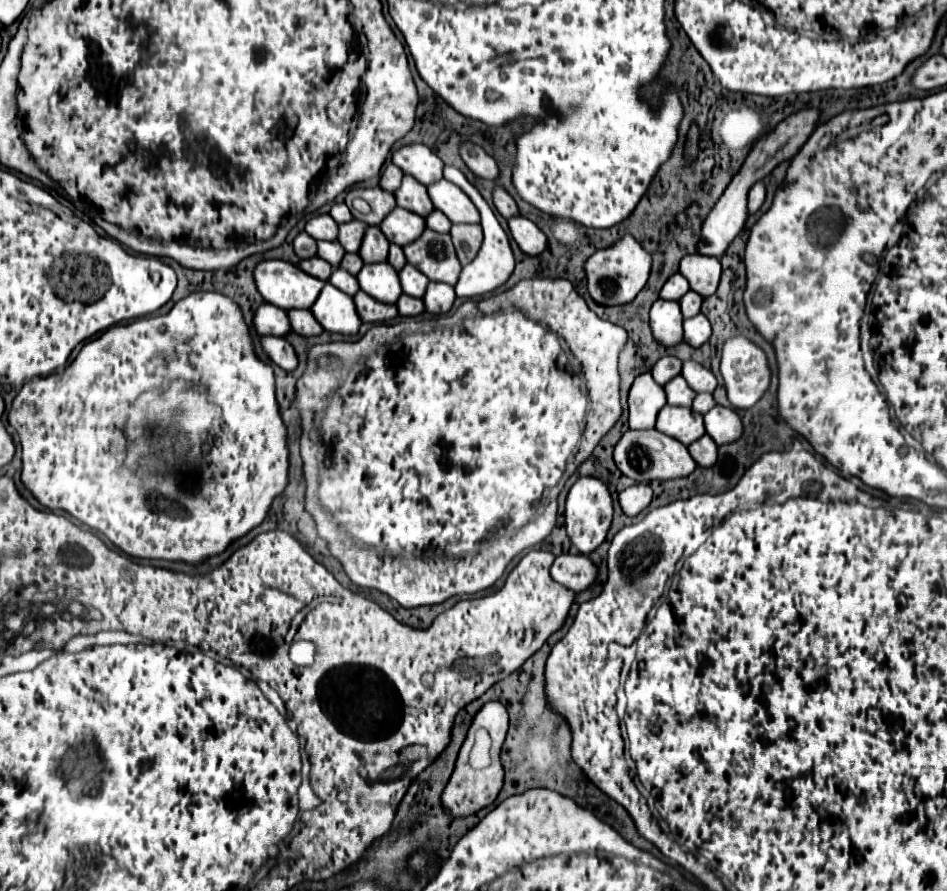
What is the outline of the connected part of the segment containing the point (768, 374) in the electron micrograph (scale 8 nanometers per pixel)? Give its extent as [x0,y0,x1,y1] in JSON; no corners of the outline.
[720,336,772,408]

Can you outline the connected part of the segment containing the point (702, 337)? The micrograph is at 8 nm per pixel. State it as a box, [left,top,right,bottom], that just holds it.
[684,314,710,348]

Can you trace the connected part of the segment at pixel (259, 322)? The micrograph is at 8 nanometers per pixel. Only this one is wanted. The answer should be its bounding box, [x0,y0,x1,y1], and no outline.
[254,302,290,336]

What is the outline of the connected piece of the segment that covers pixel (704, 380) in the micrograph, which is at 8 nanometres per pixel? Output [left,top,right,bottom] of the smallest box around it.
[682,360,716,392]

